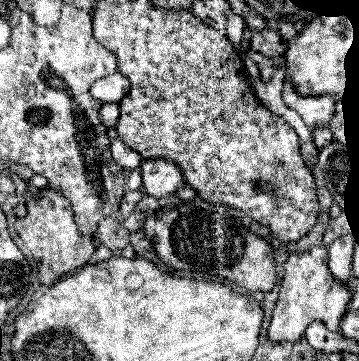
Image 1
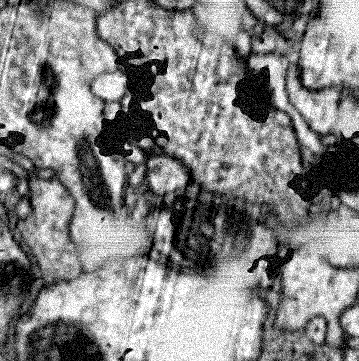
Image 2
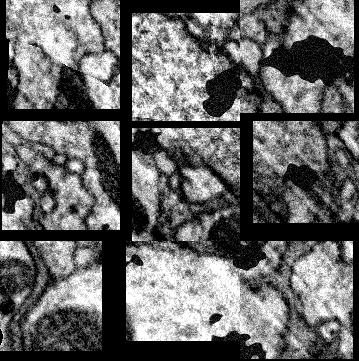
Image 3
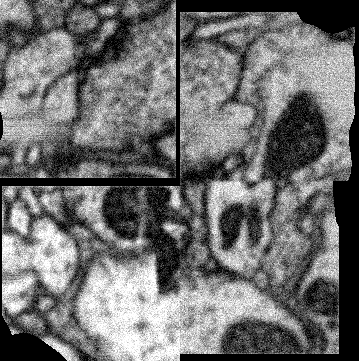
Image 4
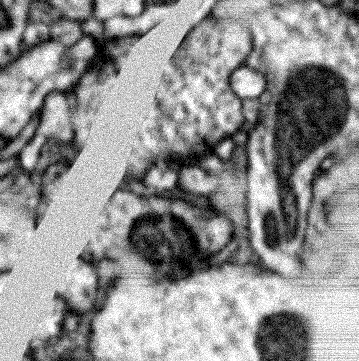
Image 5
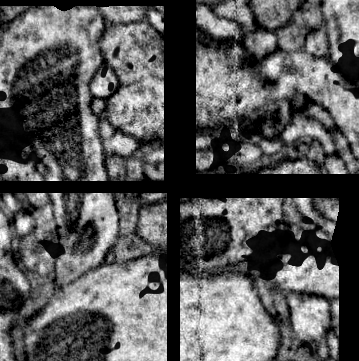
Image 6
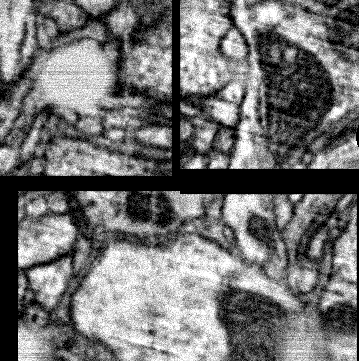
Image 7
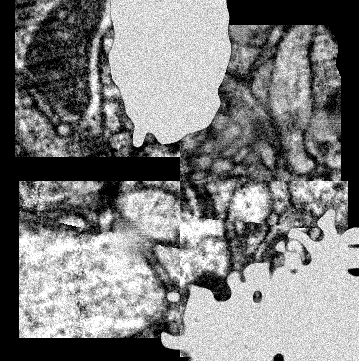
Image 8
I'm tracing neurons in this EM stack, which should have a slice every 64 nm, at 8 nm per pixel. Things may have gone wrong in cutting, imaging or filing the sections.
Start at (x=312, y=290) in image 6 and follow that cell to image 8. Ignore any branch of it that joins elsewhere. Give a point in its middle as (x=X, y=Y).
(x=160, y=215)

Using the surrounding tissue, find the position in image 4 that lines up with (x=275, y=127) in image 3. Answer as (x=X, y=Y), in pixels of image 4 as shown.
(x=112, y=114)

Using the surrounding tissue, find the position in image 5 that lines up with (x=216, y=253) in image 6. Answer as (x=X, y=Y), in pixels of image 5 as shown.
(x=149, y=253)

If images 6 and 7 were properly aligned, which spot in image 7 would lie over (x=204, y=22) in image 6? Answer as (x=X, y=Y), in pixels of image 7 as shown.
(x=158, y=5)

